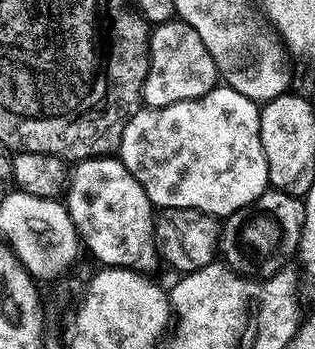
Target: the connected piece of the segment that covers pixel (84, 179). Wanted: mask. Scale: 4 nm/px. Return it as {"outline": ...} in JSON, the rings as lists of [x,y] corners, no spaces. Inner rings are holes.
{"outline":[[[118,156],[90,157],[88,161],[78,162],[69,173],[65,204],[86,252],[88,249],[100,261],[100,266],[134,269],[136,273],[151,275],[161,265],[151,200]],[[95,185],[103,185],[99,205],[95,205]]]}

